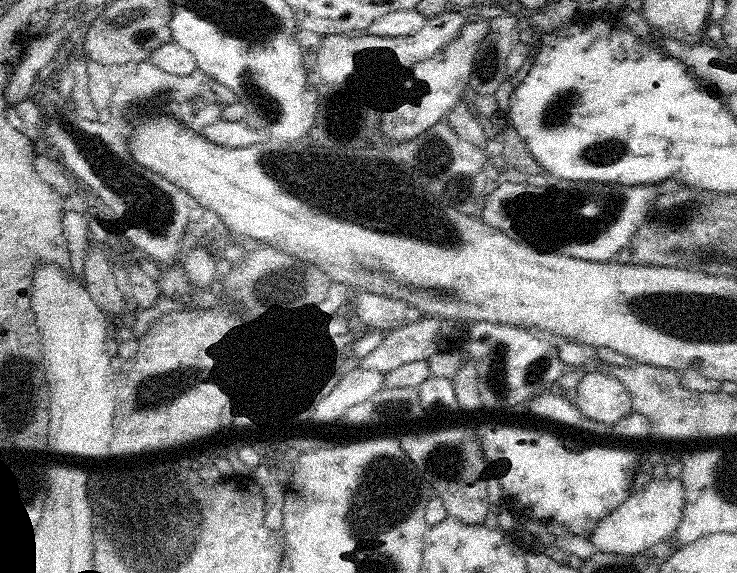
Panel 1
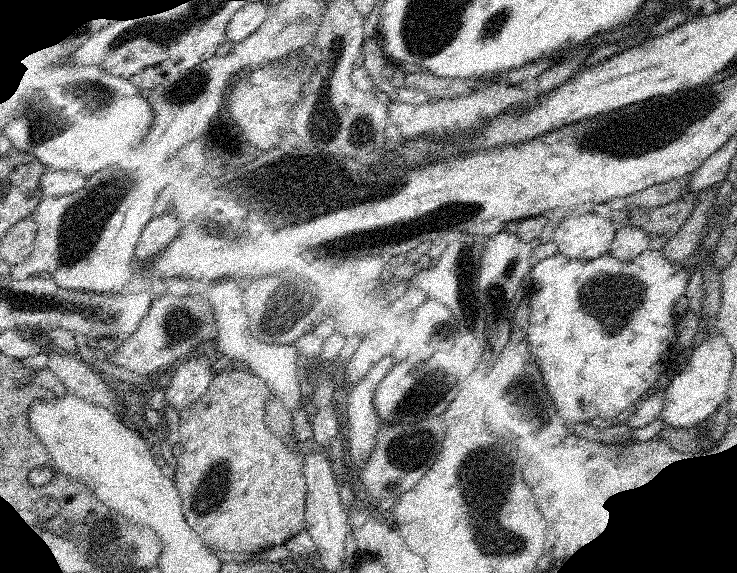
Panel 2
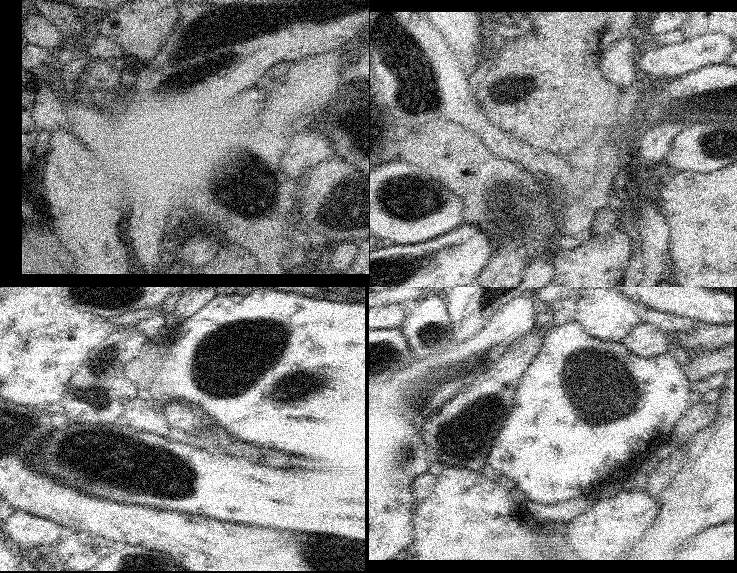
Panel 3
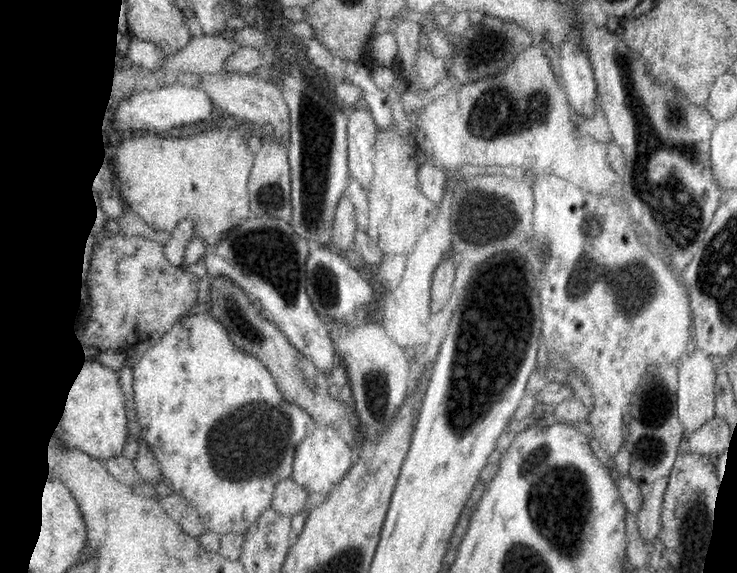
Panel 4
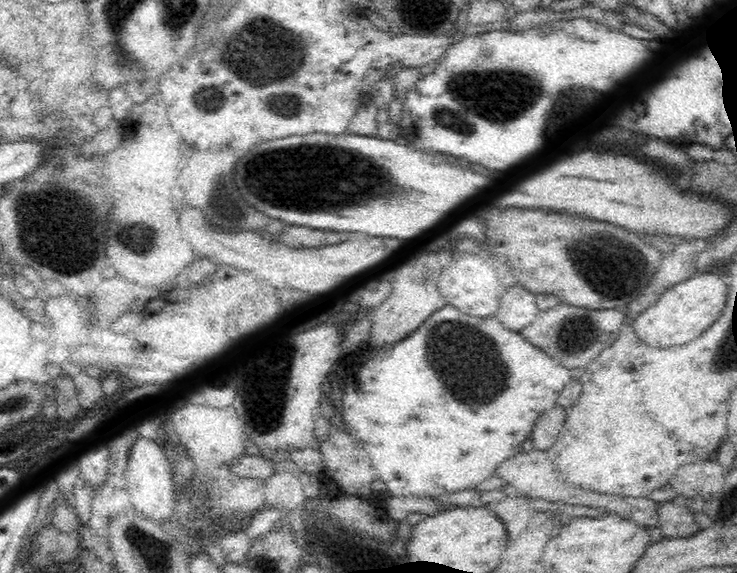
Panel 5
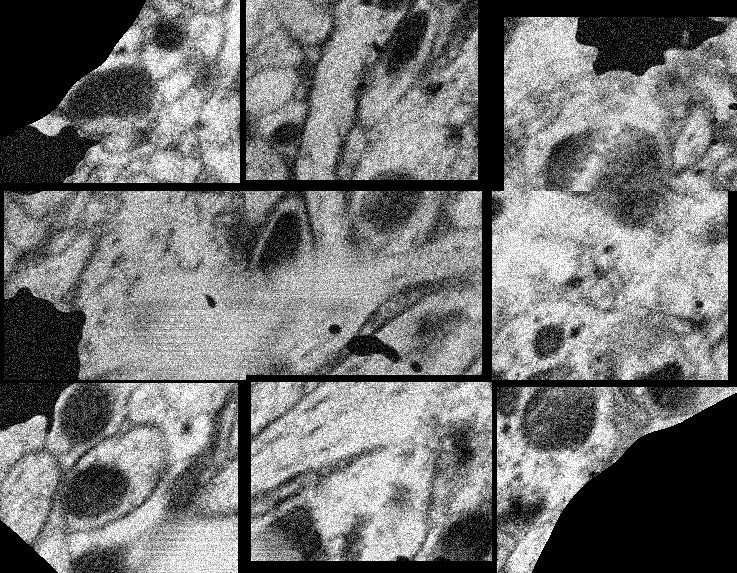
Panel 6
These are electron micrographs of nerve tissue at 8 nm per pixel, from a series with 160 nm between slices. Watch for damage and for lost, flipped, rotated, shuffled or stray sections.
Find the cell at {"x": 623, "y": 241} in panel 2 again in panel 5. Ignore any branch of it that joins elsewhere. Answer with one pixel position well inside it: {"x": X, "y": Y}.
{"x": 518, "y": 309}

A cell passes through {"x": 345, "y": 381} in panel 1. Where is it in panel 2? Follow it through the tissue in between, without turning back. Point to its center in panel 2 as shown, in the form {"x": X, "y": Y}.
{"x": 363, "y": 424}

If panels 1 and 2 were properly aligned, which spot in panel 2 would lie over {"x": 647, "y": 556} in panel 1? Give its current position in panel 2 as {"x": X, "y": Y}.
{"x": 727, "y": 397}

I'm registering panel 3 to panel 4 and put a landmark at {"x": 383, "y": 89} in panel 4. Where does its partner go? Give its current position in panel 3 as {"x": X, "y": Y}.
{"x": 601, "y": 53}

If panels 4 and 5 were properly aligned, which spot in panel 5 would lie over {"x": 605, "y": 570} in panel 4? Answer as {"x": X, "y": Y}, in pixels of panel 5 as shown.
{"x": 553, "y": 37}

